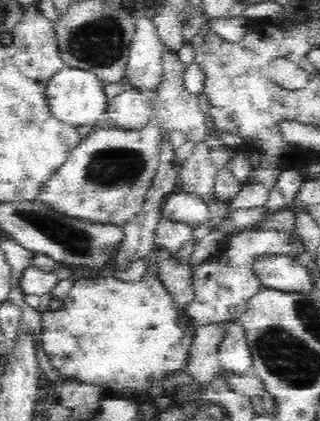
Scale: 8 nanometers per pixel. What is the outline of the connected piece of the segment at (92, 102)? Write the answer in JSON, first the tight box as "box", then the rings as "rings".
{"box":[44,65,107,126],"rings":[[[65,65],[48,78],[44,88],[44,96],[48,101],[48,110],[52,116],[67,125],[92,126],[106,112],[107,97],[104,83],[92,72],[82,68]]]}

